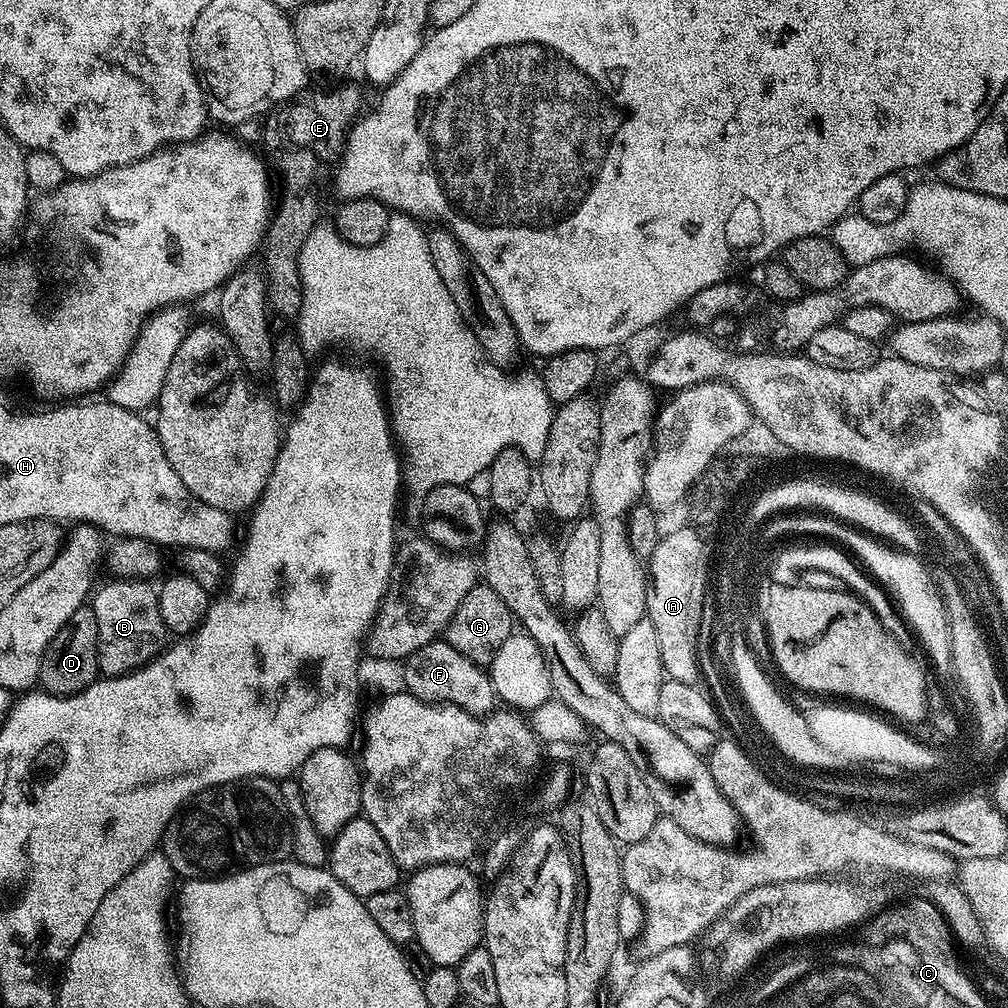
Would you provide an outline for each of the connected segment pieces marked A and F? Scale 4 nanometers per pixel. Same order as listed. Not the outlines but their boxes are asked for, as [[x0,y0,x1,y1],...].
[[646,527,704,685],[403,640,498,718]]

